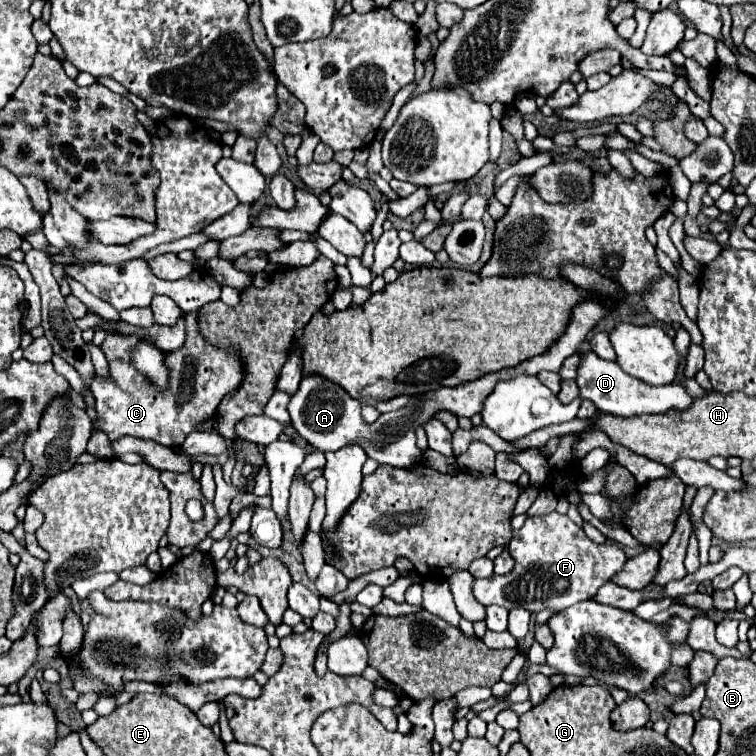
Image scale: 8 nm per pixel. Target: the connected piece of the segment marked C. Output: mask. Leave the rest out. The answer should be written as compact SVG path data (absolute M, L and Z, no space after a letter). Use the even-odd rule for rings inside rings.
M197 311L187 315L187 339L183 343L183 347L179 347L177 351L171 351L167 357L167 363L171 367L171 381L169 381L169 389L165 393L155 391L145 377L141 377L135 366L131 363L131 347L129 341L137 341L139 335L111 335L103 341L101 349L109 361L109 375L105 377L96 376L91 383L93 395L95 395L95 411L97 411L97 423L95 429L101 429L109 435L111 441L123 437L123 435L133 435L133 437L141 437L141 439L151 439L157 441L165 447L181 447L185 437L195 431L195 425L199 421L205 421L207 417L215 415L215 409L221 401L221 397L225 395L225 391L229 393L231 389L235 389L235 385L239 385L239 381L243 379L243 371L239 371L239 361L233 353L233 349L225 351L225 349L217 349L211 343L207 343L199 331L197 331Z

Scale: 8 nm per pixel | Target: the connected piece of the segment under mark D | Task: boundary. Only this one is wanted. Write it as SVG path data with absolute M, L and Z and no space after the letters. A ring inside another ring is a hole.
M593 351L581 353L575 381L579 385L583 399L593 401L599 411L623 415L623 417L645 415L645 413L665 413L669 409L687 409L693 401L681 385L673 385L673 383L663 385L663 387L647 385L647 383L627 375L615 361L605 361L599 355L595 355Z

